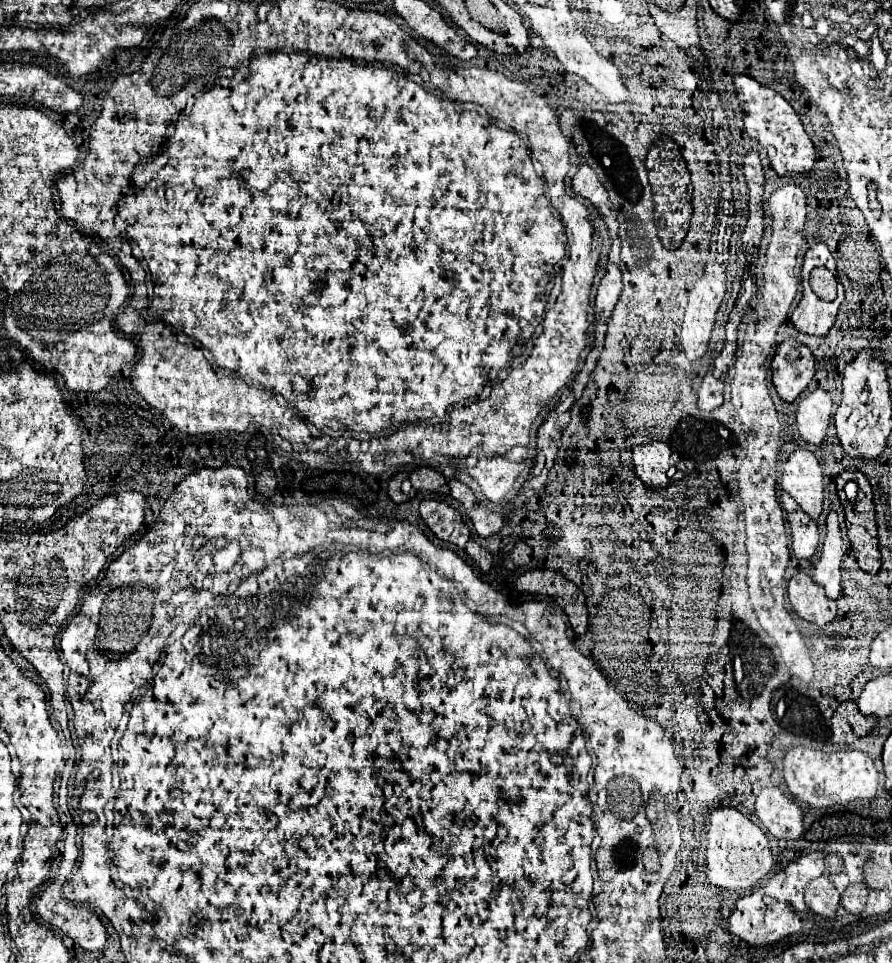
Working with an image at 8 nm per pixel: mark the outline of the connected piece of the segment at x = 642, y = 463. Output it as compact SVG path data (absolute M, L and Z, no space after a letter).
M661 440L635 446L631 450L631 458L633 458L635 474L651 488L661 488L661 486L669 484L667 470L671 466L677 468L677 480L681 480L689 472L693 472L691 470L693 464L689 460L681 458L677 452L673 452L669 448L669 444L665 444Z

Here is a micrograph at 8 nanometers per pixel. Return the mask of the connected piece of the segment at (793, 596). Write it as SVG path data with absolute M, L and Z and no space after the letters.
M795 574L789 584L789 602L793 610L799 614L799 618L807 622L815 622L819 626L827 624L827 594L823 586L815 584L811 576L807 574Z

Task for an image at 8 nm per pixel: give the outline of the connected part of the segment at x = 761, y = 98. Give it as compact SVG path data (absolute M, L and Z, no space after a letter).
M735 74L733 86L735 86L737 97L745 113L745 118L743 118L745 130L751 138L755 138L767 150L771 168L779 176L785 176L787 172L809 172L813 168L815 148L807 132L803 130L803 124L797 112L791 108L791 104L781 94L777 94L771 88L761 86L755 78L747 74Z

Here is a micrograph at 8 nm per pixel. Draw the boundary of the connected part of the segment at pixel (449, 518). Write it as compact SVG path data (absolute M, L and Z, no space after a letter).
M423 500L419 512L421 512L421 520L437 538L465 548L469 540L469 530L457 510L453 510L445 502Z

